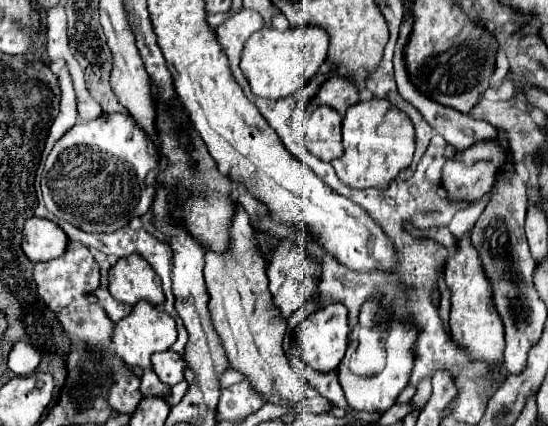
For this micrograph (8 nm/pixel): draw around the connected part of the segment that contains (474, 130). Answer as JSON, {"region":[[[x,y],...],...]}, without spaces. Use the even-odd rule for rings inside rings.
{"region":[[[403,19],[401,23],[401,31],[399,31],[399,41],[397,41],[397,47],[395,47],[395,57],[393,57],[393,65],[395,65],[395,81],[397,81],[397,87],[399,87],[399,93],[405,101],[409,101],[413,107],[417,107],[421,111],[421,115],[425,117],[425,121],[449,143],[453,145],[455,149],[463,151],[467,147],[471,147],[473,143],[479,143],[479,141],[499,141],[503,147],[507,145],[507,139],[505,135],[499,135],[497,129],[487,123],[487,121],[479,121],[479,119],[473,119],[469,115],[463,115],[451,107],[445,107],[441,103],[433,103],[433,99],[425,97],[423,93],[417,91],[417,87],[409,81],[409,75],[407,75],[407,67],[405,67],[405,47],[407,47],[407,41],[409,41],[409,35],[411,35],[411,19]]]}

